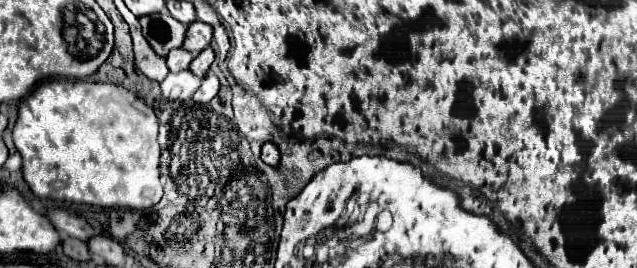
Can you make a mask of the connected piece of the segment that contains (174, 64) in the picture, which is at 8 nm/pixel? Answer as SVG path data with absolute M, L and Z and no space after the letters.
M179 47L179 49L173 49L173 51L169 51L169 55L167 55L167 67L169 67L169 71L173 73L177 73L177 71L183 71L183 69L189 69L189 63L193 61L193 55L191 53L187 53L183 47Z

